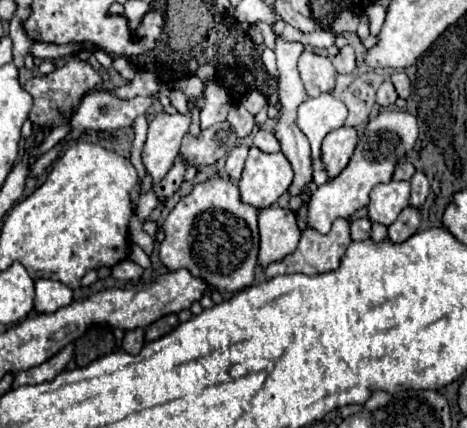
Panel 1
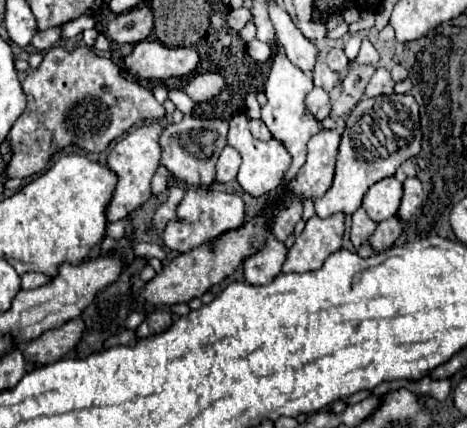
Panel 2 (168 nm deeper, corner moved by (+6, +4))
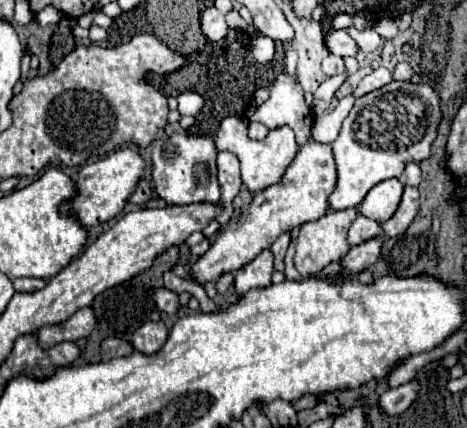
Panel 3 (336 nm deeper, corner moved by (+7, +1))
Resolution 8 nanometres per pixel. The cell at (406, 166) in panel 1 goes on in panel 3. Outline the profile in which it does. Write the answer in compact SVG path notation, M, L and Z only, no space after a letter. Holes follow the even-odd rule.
M409 163L409 167L405 167L405 171L403 171L403 175L399 179L401 179L403 185L417 187L421 183L421 169L419 169L419 165L417 163Z

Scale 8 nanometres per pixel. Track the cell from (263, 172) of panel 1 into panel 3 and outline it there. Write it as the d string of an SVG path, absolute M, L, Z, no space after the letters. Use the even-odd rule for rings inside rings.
M233 117L221 121L217 135L215 135L215 147L217 147L217 151L231 151L239 157L243 183L251 193L257 193L257 191L267 189L269 185L275 185L283 177L285 169L291 165L291 161L295 159L295 153L299 149L297 141L295 141L295 133L287 125L271 129L263 141L253 141L247 137L247 121L233 119Z

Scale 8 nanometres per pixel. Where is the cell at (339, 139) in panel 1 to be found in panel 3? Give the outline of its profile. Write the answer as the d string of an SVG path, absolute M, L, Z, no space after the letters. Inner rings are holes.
M307 141L297 151L297 157L287 167L281 181L255 193L249 207L235 221L231 219L223 229L219 229L211 249L193 263L191 275L203 285L207 281L217 281L223 273L239 271L263 249L269 249L279 235L289 233L293 227L299 227L307 221L317 221L323 217L329 209L329 195L333 193L335 183L337 171L331 145Z

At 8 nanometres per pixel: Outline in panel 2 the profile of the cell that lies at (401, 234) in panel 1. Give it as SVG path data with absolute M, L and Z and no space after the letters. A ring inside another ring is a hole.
M392 216L378 224L376 232L370 236L370 244L376 252L380 252L390 248L398 240L400 234L402 234L402 220L398 216Z

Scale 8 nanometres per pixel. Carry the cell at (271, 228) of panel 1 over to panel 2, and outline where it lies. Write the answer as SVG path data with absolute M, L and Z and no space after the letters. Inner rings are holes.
M268 228L264 246L244 260L246 282L268 284L270 280L274 280L274 276L280 274L284 260L286 260L286 246L272 234L272 228Z

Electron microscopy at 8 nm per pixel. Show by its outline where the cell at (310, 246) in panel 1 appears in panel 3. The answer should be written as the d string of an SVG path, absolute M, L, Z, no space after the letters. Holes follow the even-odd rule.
M349 207L349 209L343 209L343 211L331 211L329 209L321 219L301 225L299 239L297 239L295 267L303 277L317 275L325 265L339 261L351 249L351 245L347 241L347 229L355 221L355 217L357 217L357 207Z

